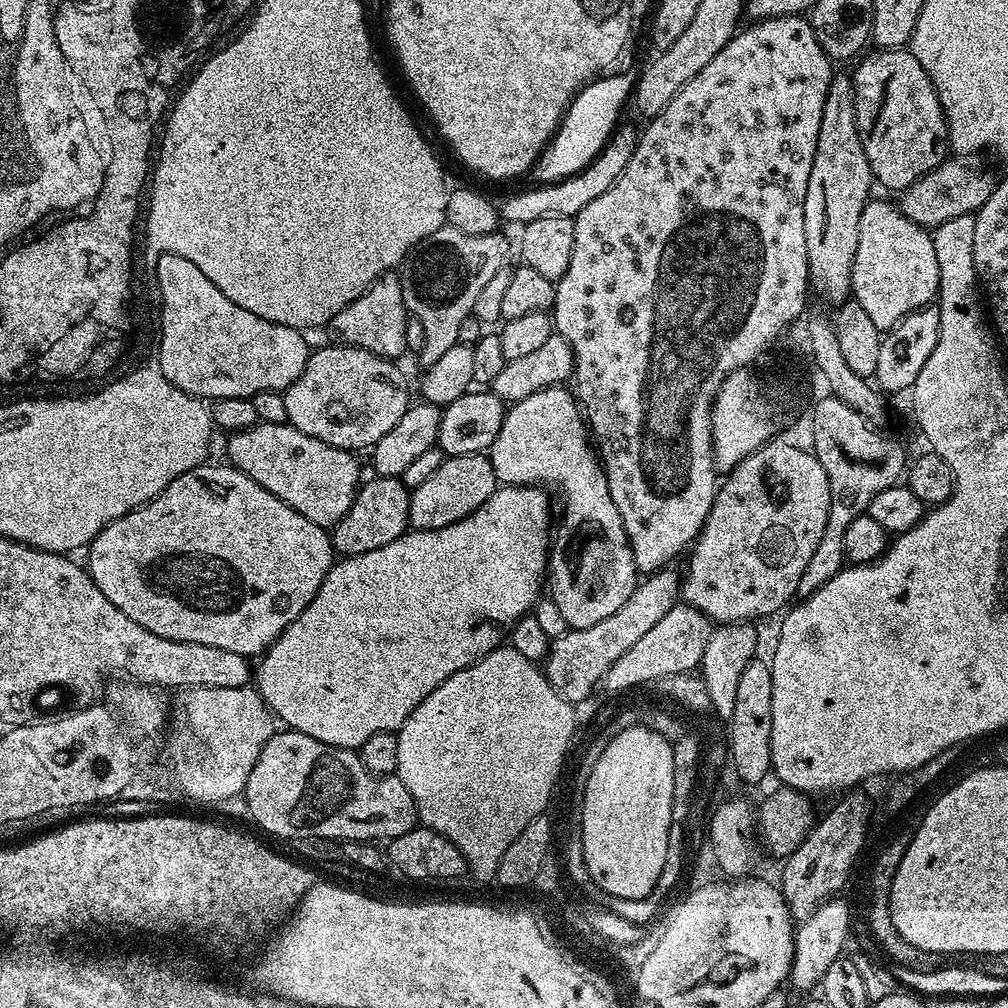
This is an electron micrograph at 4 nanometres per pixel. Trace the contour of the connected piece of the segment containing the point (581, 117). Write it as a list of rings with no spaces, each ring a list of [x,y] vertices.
[[[620,72],[617,76],[605,75],[584,85],[576,93],[576,99],[568,105],[556,135],[552,137],[547,148],[540,153],[539,160],[531,169],[530,176],[536,182],[559,182],[566,176],[581,172],[587,164],[591,164],[604,143],[608,141],[617,127],[616,115],[624,104],[624,99],[631,97],[634,92],[634,76],[628,72]]]

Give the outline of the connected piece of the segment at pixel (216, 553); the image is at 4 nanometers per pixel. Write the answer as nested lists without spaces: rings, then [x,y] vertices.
[[[205,462],[197,468],[191,468],[186,474],[174,478],[174,482],[166,486],[166,490],[159,492],[153,500],[148,501],[141,508],[135,508],[132,512],[115,520],[113,524],[107,524],[86,549],[86,555],[88,555],[86,571],[98,586],[98,590],[102,590],[105,598],[138,626],[174,642],[214,646],[218,650],[230,650],[234,654],[256,658],[267,652],[268,647],[288,629],[290,622],[294,622],[294,618],[298,618],[298,614],[306,610],[314,594],[318,594],[326,574],[332,569],[334,563],[332,538],[325,529],[310,522],[310,518],[295,512],[289,504],[277,499],[274,494],[270,494],[270,490],[254,482],[244,472],[239,472],[232,467],[231,463],[223,463]]]

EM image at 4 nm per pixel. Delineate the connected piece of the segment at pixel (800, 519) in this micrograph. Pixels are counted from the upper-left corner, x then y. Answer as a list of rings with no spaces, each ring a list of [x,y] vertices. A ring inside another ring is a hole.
[[[772,442],[772,460],[768,460],[767,443],[737,462],[731,471],[728,481],[719,485],[708,520],[687,553],[688,573],[684,572],[682,576],[683,603],[696,608],[709,621],[720,624],[752,622],[757,619],[755,616],[768,616],[780,607],[791,605],[796,596],[798,578],[802,578],[802,570],[806,570],[810,554],[814,554],[814,546],[822,542],[822,530],[830,514],[830,482],[824,465],[811,451],[788,448],[784,452],[779,443]],[[764,464],[776,464],[779,473],[787,477],[788,496],[778,506],[768,504],[760,480],[748,480],[748,472],[764,472]]]

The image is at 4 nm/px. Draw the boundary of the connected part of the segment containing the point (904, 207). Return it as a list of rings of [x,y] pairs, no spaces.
[[[962,160],[941,161],[934,170],[928,171],[911,187],[903,191],[900,209],[904,216],[920,227],[935,228],[950,218],[967,216],[979,211],[995,188],[995,181],[980,171],[970,168]]]

